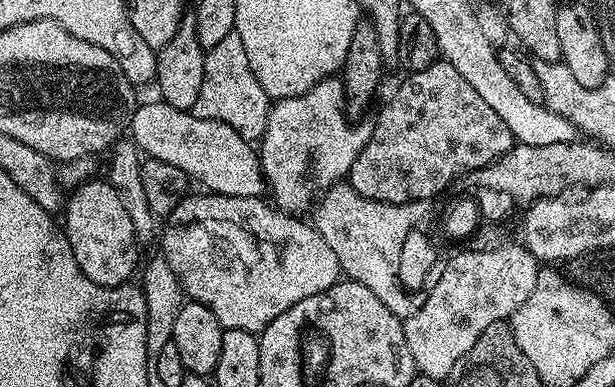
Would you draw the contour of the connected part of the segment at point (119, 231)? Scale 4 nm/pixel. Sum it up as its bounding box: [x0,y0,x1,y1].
[64,178,140,288]

